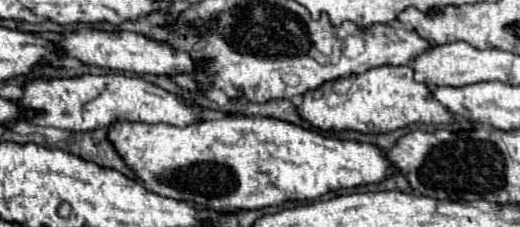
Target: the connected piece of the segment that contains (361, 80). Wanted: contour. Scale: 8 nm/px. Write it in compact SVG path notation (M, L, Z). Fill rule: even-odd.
M380 66L370 68L364 74L352 76L348 92L336 92L336 82L326 82L320 88L308 90L296 112L302 120L310 122L314 128L324 132L356 130L364 134L380 134L408 124L446 124L452 122L452 114L436 100L432 100L430 88L426 84L412 80L410 66Z

